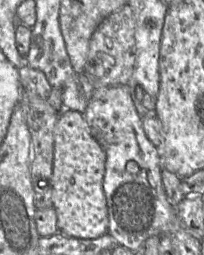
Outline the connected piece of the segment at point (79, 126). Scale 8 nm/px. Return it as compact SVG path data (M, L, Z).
M64 109L54 127L51 197L58 232L79 239L97 239L108 233L108 207L103 189L106 155L89 131L84 115Z

